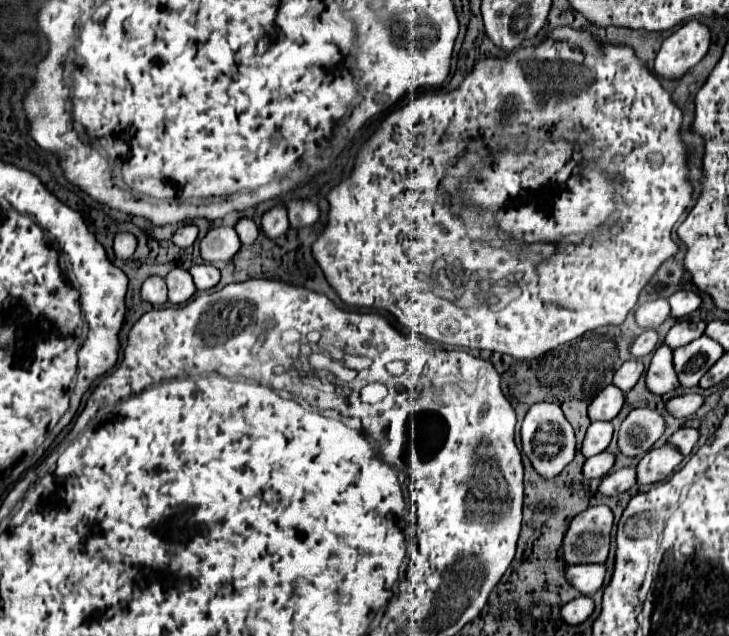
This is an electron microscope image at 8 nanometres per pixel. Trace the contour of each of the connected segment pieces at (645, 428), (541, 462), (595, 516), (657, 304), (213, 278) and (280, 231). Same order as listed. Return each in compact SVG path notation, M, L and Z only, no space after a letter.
M636 408L620 426L618 448L624 456L642 456L662 436L664 420L656 410Z
M540 402L528 410L522 422L522 450L532 460L536 472L544 478L558 476L558 472L562 472L562 468L572 462L576 452L576 438L570 422L564 418L558 404Z
M590 506L576 514L562 540L566 564L602 564L610 552L610 530L614 514L608 506Z
M652 300L638 306L634 318L640 328L658 328L670 316L670 306L666 300Z
M200 264L200 266L192 266L190 268L190 274L194 278L194 284L196 284L196 290L210 290L218 284L220 280L220 272L216 266L212 264Z
M276 206L262 216L262 230L268 238L280 238L288 232L288 228L290 228L288 214L286 214L286 208L282 206Z

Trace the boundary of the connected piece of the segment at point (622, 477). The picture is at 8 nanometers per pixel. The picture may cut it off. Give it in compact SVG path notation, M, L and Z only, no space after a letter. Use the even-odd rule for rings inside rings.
M622 468L616 472L610 472L602 478L598 492L604 496L616 496L626 490L630 490L636 484L636 470L634 468Z

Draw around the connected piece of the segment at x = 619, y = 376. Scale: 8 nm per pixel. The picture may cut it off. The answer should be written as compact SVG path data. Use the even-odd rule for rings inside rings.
M628 360L614 372L612 384L616 384L622 392L628 392L638 382L642 370L644 370L644 366L640 360Z

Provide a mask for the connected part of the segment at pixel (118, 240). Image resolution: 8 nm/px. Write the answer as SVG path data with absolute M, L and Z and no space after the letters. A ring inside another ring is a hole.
M119 233L114 238L114 252L120 260L128 260L134 254L137 247L137 239L131 233Z

